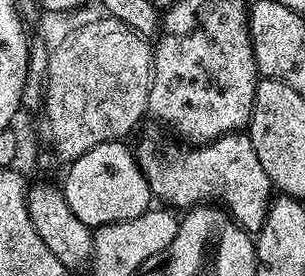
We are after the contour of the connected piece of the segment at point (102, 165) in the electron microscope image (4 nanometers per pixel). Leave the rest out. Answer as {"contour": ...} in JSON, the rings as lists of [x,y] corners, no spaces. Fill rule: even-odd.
{"contour":[[[124,141],[95,144],[91,152],[83,152],[75,161],[68,163],[63,181],[67,208],[83,220],[90,228],[119,224],[123,220],[135,220],[150,209],[154,201],[149,191],[149,181],[137,163],[137,155],[132,149],[125,147]]]}

